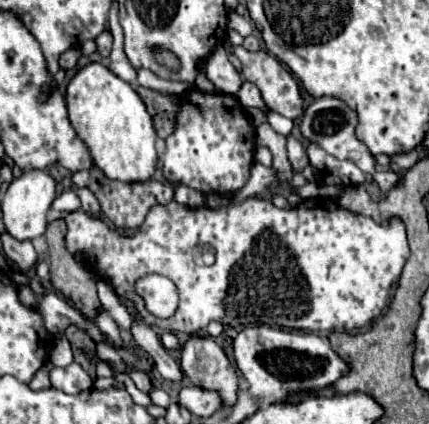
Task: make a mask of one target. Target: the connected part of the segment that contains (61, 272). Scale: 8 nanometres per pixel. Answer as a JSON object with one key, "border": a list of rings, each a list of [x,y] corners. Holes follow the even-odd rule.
{"border":[[[62,219],[52,221],[46,227],[46,241],[48,241],[48,253],[50,253],[50,279],[52,287],[60,291],[64,297],[72,299],[76,309],[82,311],[82,315],[94,319],[100,301],[96,295],[96,281],[92,281],[90,273],[66,251],[64,245],[66,235],[66,223]],[[92,293],[94,293],[94,309],[92,309]]]}

